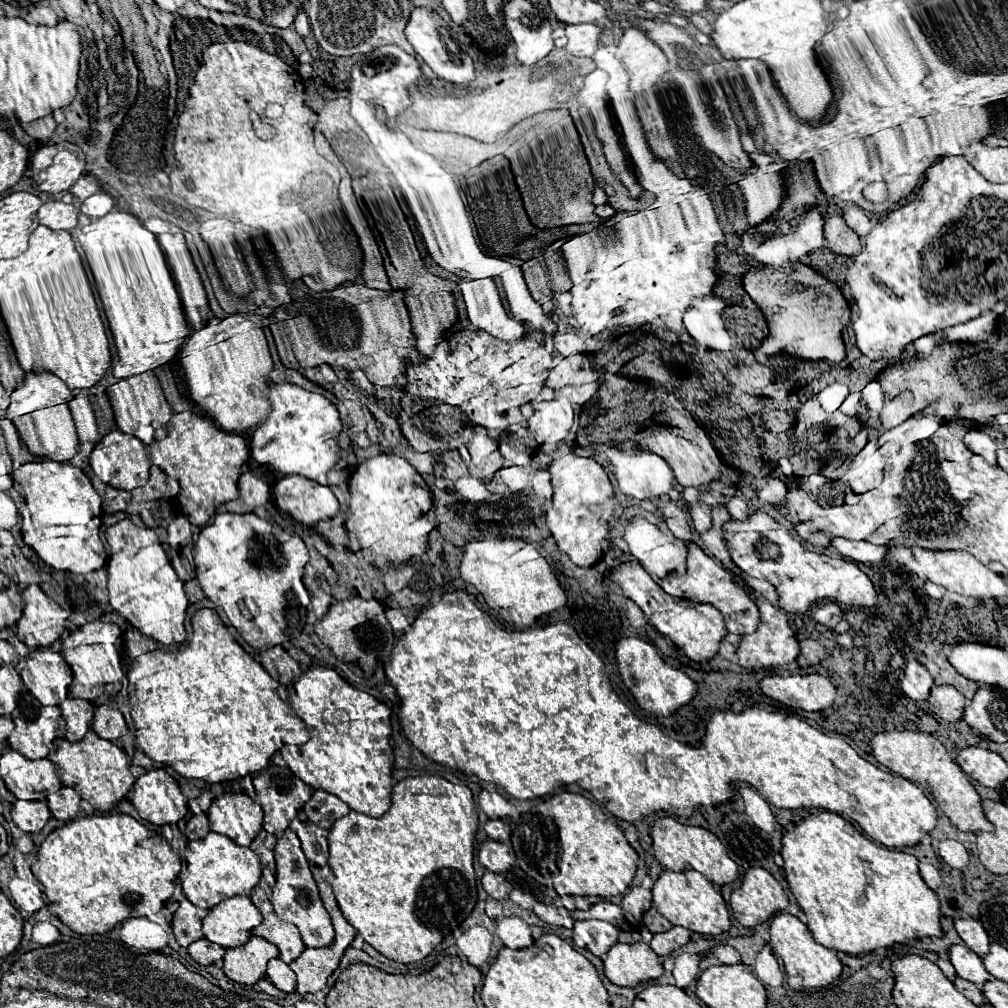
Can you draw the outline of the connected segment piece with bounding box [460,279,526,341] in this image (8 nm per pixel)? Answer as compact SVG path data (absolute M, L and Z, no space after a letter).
M492 279L464 281L460 283L460 289L466 301L468 319L474 327L488 331L502 341L516 341L524 337L524 323L508 317Z

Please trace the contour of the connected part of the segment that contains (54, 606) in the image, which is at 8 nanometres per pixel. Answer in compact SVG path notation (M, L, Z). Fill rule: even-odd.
M30 585L22 593L24 613L18 621L16 637L28 647L50 647L64 631L68 611L50 599L38 585Z

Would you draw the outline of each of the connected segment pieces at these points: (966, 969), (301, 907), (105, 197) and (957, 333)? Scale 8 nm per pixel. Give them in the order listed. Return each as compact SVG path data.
M952 945L950 947L950 961L952 961L958 977L972 981L978 987L982 987L986 981L992 979L992 975L984 969L982 959L966 945Z
M288 829L284 833L284 837L278 839L278 843L274 847L274 855L276 855L276 885L274 885L274 895L272 895L274 911L278 913L280 919L294 923L300 929L300 935L302 935L306 947L320 949L320 947L332 945L334 927L332 927L330 915L320 901L316 881L310 873L304 851L300 849L300 839L292 829Z
M98 191L96 195L88 197L88 199L82 203L82 207L80 207L80 211L82 211L84 215L88 215L90 219L100 219L100 217L104 217L106 213L110 213L112 209L114 209L114 199L112 199L108 193L104 193L104 191Z
M986 311L972 321L948 327L946 337L942 337L942 341L970 341L970 343L984 341L986 337L990 337L994 333L996 317L998 315L994 311Z

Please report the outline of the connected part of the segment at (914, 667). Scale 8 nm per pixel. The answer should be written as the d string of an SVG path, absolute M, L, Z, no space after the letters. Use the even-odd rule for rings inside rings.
M916 659L908 661L904 669L904 679L902 679L902 691L914 699L914 701L924 701L934 685L932 675L924 665L920 665Z

